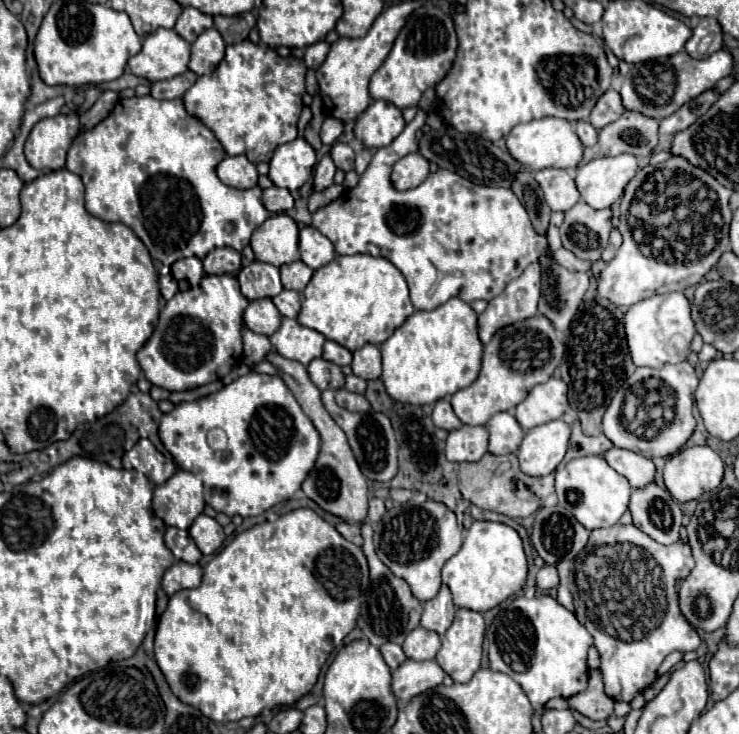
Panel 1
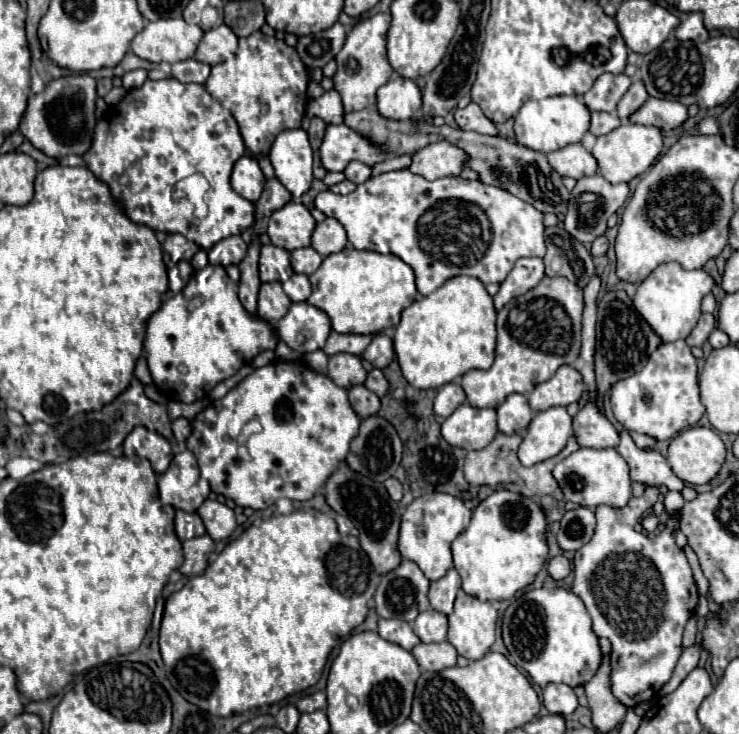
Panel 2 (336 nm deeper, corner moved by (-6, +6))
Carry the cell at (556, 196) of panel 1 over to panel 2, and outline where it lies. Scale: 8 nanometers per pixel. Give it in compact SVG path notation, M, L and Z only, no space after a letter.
M571 143L563 149L551 151L551 153L547 153L547 159L549 159L549 165L561 177L581 179L581 177L597 173L595 157L581 143Z

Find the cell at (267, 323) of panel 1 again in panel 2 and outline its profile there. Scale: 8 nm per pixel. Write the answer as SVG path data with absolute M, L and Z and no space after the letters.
M279 281L263 283L259 289L259 303L257 303L257 315L267 321L279 321L291 305L291 299L285 295Z

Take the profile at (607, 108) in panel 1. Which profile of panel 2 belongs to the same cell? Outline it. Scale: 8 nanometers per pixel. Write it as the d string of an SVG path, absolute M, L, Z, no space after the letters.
M603 73L593 87L583 95L585 105L589 111L609 111L613 113L619 99L625 95L629 89L631 79L627 75L613 75L613 73Z

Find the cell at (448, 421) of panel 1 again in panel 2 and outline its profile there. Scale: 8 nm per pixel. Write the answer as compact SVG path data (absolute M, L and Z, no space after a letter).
M451 381L451 383L443 385L437 391L437 397L435 397L435 413L441 415L441 417L449 417L465 401L467 401L467 397L465 397L465 391L459 385L459 381Z

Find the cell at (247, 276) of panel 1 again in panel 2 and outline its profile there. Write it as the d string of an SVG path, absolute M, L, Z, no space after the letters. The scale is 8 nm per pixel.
M263 245L261 257L259 257L259 277L263 283L269 281L287 281L293 275L293 269L289 265L289 251L275 247L275 245Z

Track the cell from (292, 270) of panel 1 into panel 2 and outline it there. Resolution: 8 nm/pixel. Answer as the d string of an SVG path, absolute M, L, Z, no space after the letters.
M313 247L291 251L291 267L295 273L311 275L321 265L321 261L323 261L323 257Z

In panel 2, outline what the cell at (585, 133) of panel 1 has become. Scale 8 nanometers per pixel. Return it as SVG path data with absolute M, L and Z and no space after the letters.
M593 111L591 113L591 133L595 137L601 137L601 135L607 135L609 131L617 129L621 125L619 117L613 115L613 113L603 113L603 111Z

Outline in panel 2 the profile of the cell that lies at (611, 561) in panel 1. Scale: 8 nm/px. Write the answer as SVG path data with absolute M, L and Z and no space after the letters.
M645 487L645 493L641 497L631 497L625 507L619 507L619 509L609 505L597 507L595 535L587 545L583 545L575 553L575 559L573 559L573 565L575 565L573 593L581 597L581 601L585 603L593 619L593 631L597 633L597 637L607 637L613 645L611 685L613 685L613 695L625 707L637 707L639 703L651 701L661 691L661 687L671 679L671 673L683 651L681 647L683 627L693 615L699 601L699 593L693 581L689 561L683 549L675 545L675 537L671 533L671 527L675 523L669 521L667 529L663 529L655 537L649 537L641 529L641 517L653 511L653 505L657 499L659 499L659 489Z

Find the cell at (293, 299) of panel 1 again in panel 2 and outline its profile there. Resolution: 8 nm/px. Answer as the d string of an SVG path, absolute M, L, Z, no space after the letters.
M293 273L285 283L283 283L283 291L287 293L287 297L291 301L307 301L307 297L311 295L311 283L307 275L299 275Z

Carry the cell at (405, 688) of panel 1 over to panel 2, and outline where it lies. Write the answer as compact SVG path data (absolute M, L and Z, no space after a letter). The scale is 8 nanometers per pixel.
M449 641L419 643L411 653L423 671L441 671L457 663L457 649Z

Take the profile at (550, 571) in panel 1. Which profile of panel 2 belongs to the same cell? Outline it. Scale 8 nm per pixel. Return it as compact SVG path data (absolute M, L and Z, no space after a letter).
M557 555L557 557L553 557L553 559L549 561L547 569L549 569L549 575L551 575L553 579L565 579L565 577L571 573L571 563L569 563L567 557Z

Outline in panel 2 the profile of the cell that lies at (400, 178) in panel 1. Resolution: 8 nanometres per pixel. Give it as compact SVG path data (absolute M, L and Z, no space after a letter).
M437 141L413 155L411 171L425 179L441 179L441 177L457 177L467 165L467 153L449 141Z

